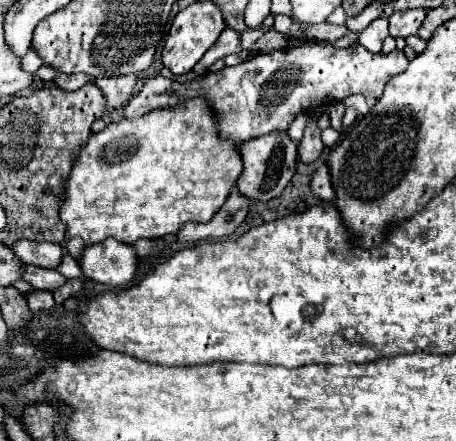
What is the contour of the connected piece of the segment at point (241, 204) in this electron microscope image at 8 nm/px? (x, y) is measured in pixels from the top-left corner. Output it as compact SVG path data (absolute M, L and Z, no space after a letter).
M233 189L223 203L223 207L213 215L207 223L191 223L183 225L177 233L183 243L199 243L199 241L217 241L221 237L229 237L235 229L245 221L249 211L249 201L237 189Z

